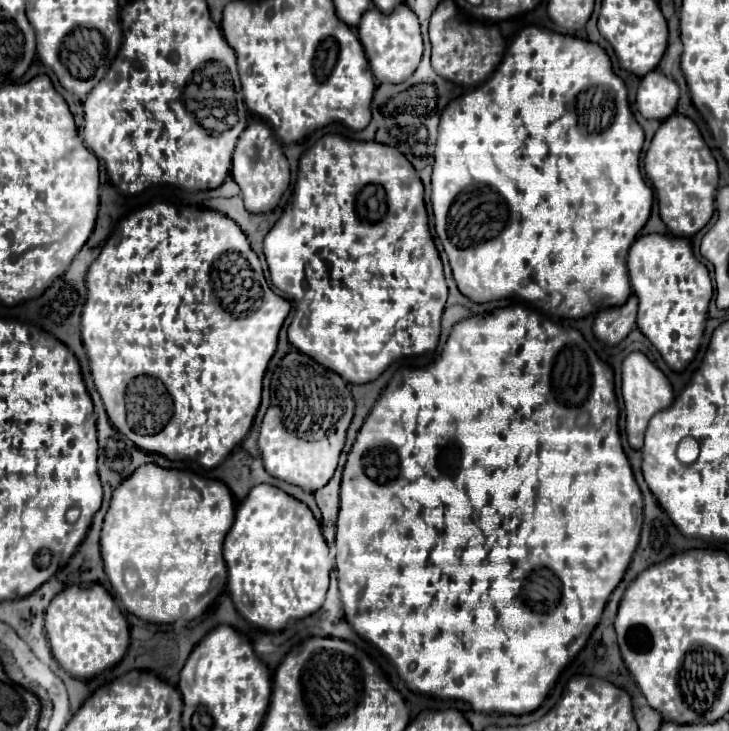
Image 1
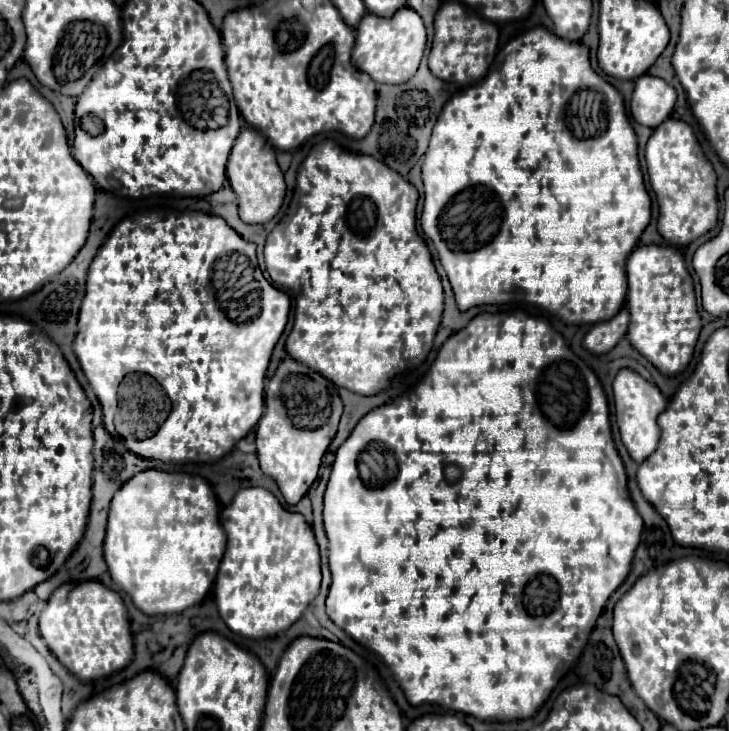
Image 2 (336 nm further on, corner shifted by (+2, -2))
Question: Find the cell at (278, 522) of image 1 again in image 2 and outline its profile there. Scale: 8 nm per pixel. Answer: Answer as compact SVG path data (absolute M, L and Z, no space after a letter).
M244 488L220 514L228 544L216 576L214 596L228 628L246 638L288 630L320 592L320 554L302 514L282 508L266 488Z

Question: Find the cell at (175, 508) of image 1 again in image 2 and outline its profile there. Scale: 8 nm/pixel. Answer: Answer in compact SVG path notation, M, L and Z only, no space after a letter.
M144 470L110 502L104 560L112 580L148 616L180 614L200 604L214 584L224 544L216 494L200 476Z

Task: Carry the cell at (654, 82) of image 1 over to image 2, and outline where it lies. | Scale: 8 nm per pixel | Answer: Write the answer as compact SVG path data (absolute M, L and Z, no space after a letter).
M644 74L636 80L636 88L630 102L630 112L636 122L656 128L670 114L676 104L676 90L662 78Z

